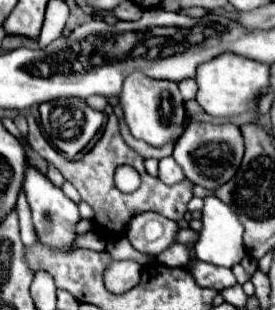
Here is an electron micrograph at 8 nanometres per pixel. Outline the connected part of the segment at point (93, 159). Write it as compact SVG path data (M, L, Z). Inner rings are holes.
M31 114L27 116L27 122L29 122L27 140L29 140L31 148L41 158L45 158L49 164L53 164L65 176L65 180L71 182L77 188L83 202L87 202L95 210L95 226L97 226L97 232L101 232L101 236L113 236L113 234L119 236L121 232L125 232L125 226L129 224L133 214L145 210L145 202L189 202L193 198L193 184L189 180L167 186L159 178L153 178L153 176L147 174L147 170L143 166L143 158L133 148L129 148L125 144L125 140L119 132L119 120L117 120L115 114L109 114L109 120L107 120L107 126L105 126L101 140L81 160L67 160L59 150L55 150L51 143L43 138L43 134ZM117 162L125 162L139 172L141 186L133 194L123 194L121 190L115 188L113 176L115 176L115 170L117 170Z

